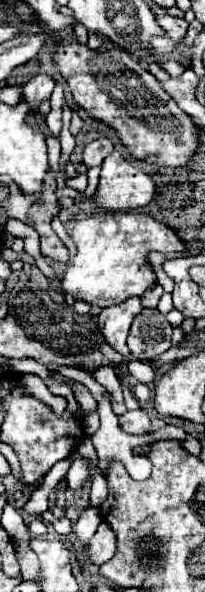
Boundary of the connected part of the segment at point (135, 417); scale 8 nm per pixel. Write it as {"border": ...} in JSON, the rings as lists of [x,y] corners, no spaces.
{"border":[[[142,408],[128,410],[126,414],[120,416],[120,422],[122,422],[122,430],[126,434],[148,434],[150,432],[150,418]]]}

